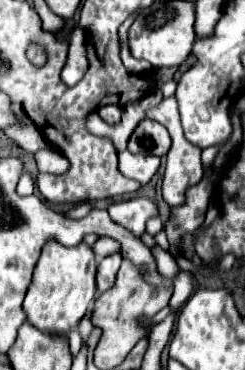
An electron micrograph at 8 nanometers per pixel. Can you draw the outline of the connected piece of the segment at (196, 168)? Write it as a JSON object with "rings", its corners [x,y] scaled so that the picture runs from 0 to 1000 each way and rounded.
{"rings":[[[624,314],[649,324],[706,373],[706,395],[682,416],[682,454],[665,476],[665,541],[698,557],[747,551],[755,514],[804,497],[829,476],[820,400],[771,389],[747,368],[747,346],[722,314]]]}

